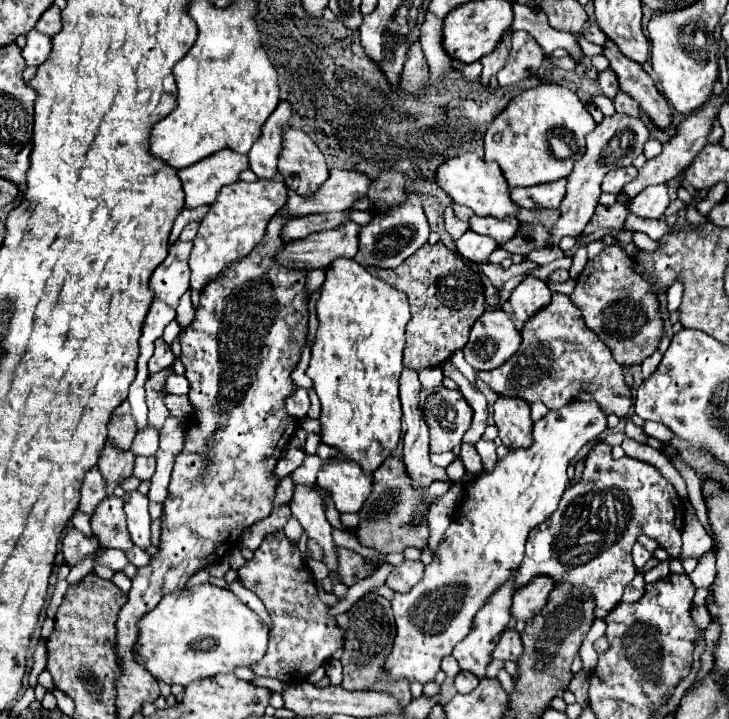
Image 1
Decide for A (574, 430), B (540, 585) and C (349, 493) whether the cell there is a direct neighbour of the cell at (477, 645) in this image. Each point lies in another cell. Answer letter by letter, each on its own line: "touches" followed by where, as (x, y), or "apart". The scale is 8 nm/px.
A: touches (477, 612)
B: touches (511, 604)
C: apart

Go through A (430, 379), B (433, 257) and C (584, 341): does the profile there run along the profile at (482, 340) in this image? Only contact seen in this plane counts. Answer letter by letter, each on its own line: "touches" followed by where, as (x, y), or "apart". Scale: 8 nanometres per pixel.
A: apart
B: touches (471, 328)
C: touches (508, 359)

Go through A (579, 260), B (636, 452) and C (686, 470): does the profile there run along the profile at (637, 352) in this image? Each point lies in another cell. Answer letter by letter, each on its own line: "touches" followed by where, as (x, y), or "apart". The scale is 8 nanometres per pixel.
A: touches (582, 271)
B: apart
C: apart

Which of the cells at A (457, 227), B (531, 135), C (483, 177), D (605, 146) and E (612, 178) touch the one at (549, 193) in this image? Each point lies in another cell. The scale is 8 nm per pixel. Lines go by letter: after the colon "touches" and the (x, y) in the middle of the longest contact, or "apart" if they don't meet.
A: apart
B: touches (537, 184)
C: touches (511, 199)
D: touches (564, 193)
E: apart

